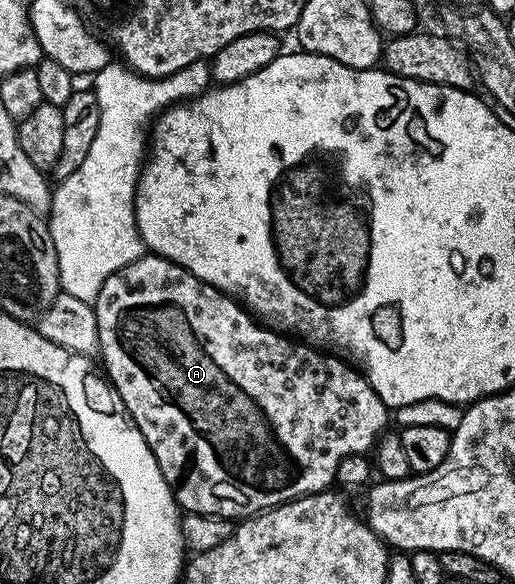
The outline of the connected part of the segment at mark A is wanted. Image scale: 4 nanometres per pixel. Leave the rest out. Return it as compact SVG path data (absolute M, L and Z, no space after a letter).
M144 253L136 261L112 273L112 277L104 281L92 306L98 322L98 350L105 378L114 388L114 394L122 398L122 403L126 406L126 414L134 420L144 441L152 449L160 465L160 473L164 473L164 481L168 481L168 485L173 489L174 499L183 512L191 515L215 515L241 521L293 499L325 491L335 482L336 467L340 461L353 455L373 452L380 436L387 430L388 408L371 389L365 375L336 355L323 353L301 341L295 341L293 338L263 327L231 296L223 295L212 285L192 277L192 273L168 261L163 255Z

